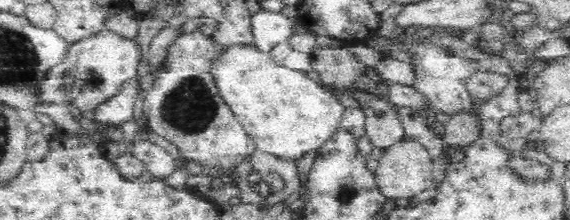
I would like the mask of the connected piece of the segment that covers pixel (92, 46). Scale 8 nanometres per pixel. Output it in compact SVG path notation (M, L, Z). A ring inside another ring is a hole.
M108 28L99 31L99 34L89 38L81 38L70 47L69 53L63 62L63 68L71 72L75 78L75 86L67 96L73 100L75 111L93 112L101 102L107 102L123 90L123 86L137 76L141 63L141 46L133 38L119 36Z

